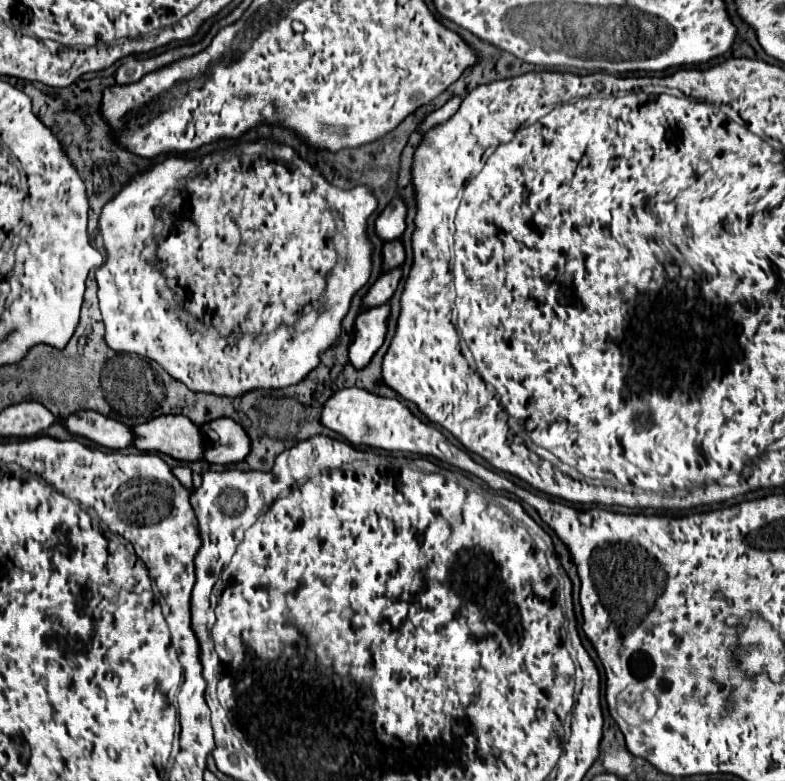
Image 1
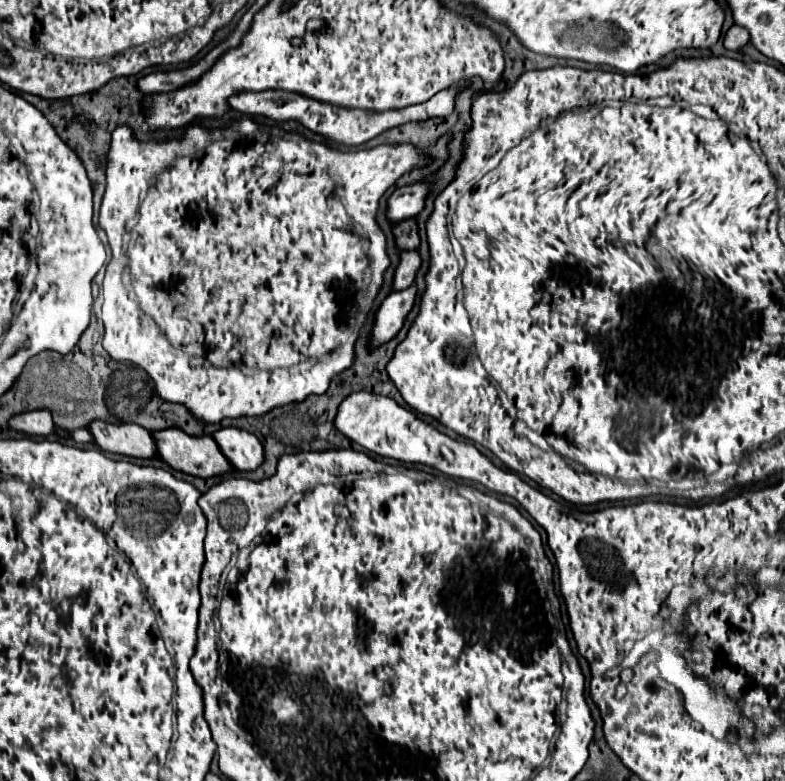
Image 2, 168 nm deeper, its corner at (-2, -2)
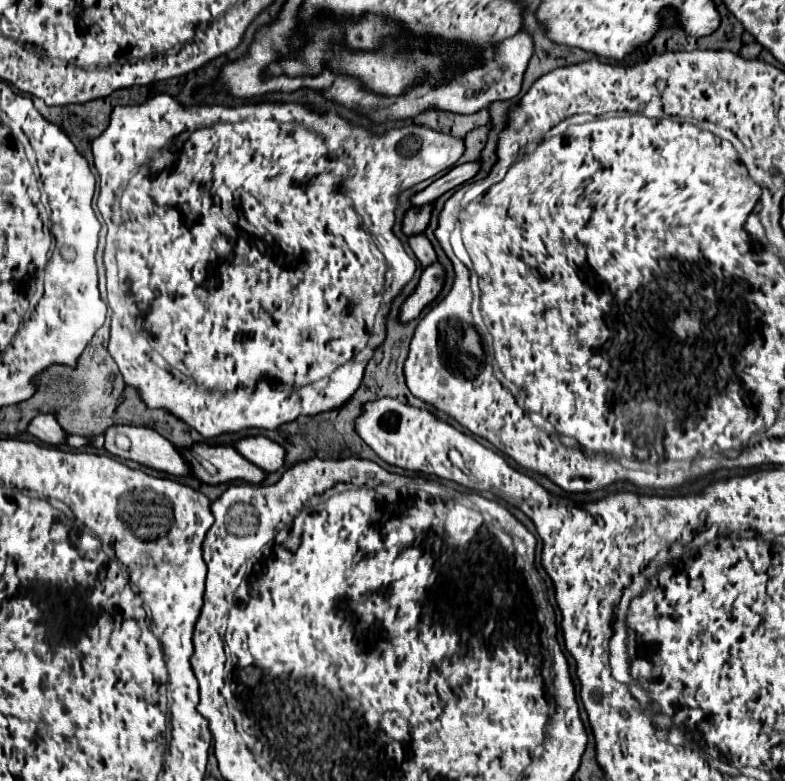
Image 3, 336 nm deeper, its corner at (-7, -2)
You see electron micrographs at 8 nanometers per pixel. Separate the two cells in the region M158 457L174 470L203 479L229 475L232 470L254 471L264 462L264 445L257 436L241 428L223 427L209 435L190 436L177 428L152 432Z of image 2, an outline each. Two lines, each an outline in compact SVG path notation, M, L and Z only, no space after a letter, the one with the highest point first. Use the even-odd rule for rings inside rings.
M171 427L152 432L152 435L153 439L155 439L158 457L163 459L174 470L203 479L223 474L227 476L233 470L211 434L190 436L183 430Z
M223 427L211 434L233 470L254 471L264 462L264 445L241 428Z

